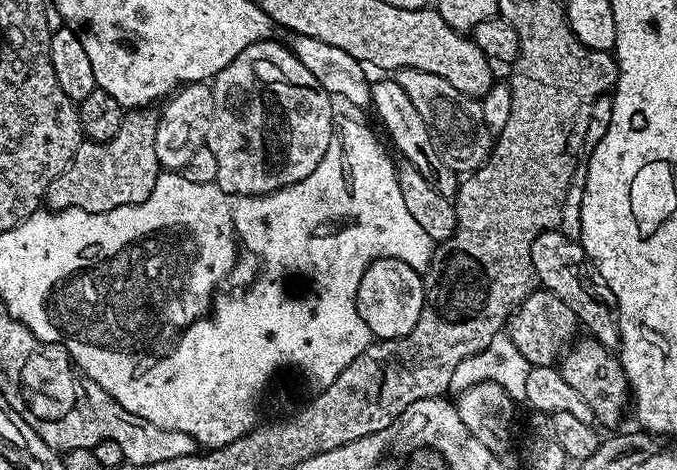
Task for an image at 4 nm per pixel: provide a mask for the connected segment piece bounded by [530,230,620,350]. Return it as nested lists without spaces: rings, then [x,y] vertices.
[[[559,230],[543,232],[538,234],[538,238],[534,238],[534,242],[530,246],[530,258],[536,271],[537,281],[548,291],[558,294],[558,298],[562,298],[562,302],[566,302],[566,306],[570,306],[570,310],[574,310],[576,319],[582,325],[583,331],[585,328],[588,331],[585,333],[591,339],[597,340],[602,346],[613,350],[619,349],[620,326],[618,317],[613,305],[607,299],[604,301],[596,293],[595,286],[588,281],[590,268],[586,263],[583,246],[570,237],[562,235]]]

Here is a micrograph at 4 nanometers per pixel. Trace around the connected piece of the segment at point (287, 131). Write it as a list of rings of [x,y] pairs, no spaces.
[[[273,38],[246,46],[246,50],[242,50],[242,54],[238,54],[238,58],[234,58],[234,62],[211,81],[214,114],[210,118],[206,146],[218,161],[215,184],[224,192],[239,196],[266,196],[294,182],[302,182],[302,178],[314,174],[314,166],[322,162],[330,146],[334,131],[333,97],[278,40]]]

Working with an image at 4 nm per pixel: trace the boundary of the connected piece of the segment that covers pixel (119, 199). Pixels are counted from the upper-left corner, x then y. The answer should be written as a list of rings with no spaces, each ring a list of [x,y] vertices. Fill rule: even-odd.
[[[151,107],[132,110],[125,115],[122,130],[118,130],[112,140],[98,142],[85,139],[81,142],[62,174],[50,182],[47,207],[53,212],[65,212],[67,208],[109,212],[118,206],[140,204],[150,198],[150,190],[154,190],[154,182],[162,171],[156,149],[156,127],[159,121],[160,112]]]

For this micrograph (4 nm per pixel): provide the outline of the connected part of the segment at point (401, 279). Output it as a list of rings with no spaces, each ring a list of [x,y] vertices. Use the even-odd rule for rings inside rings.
[[[381,256],[372,261],[372,264],[362,274],[362,282],[358,282],[356,305],[358,314],[362,314],[362,322],[366,322],[369,333],[377,340],[398,340],[401,336],[408,336],[410,330],[418,322],[424,305],[424,278],[418,271],[411,268],[409,261],[394,256]]]

